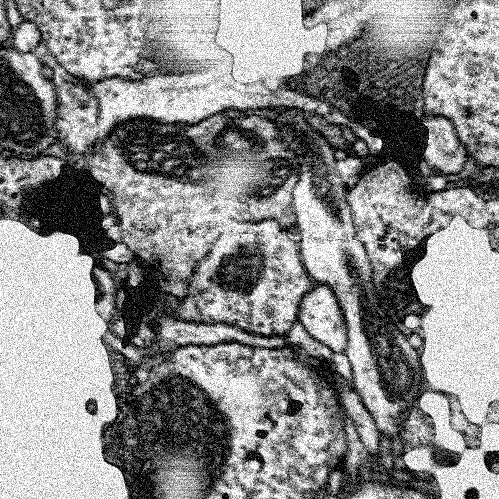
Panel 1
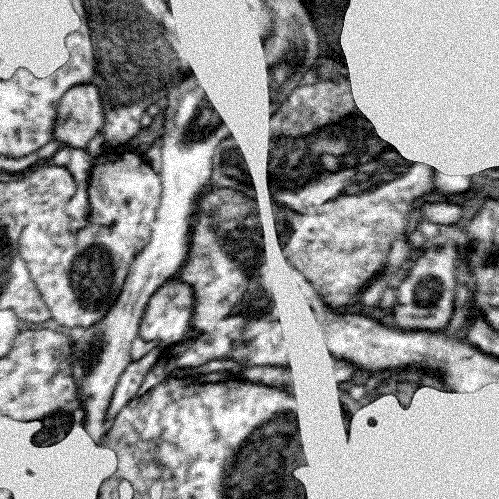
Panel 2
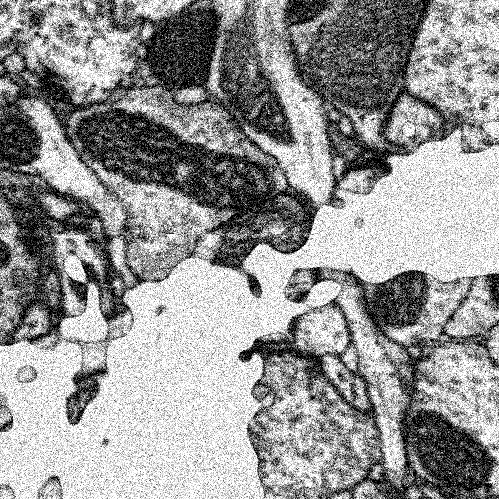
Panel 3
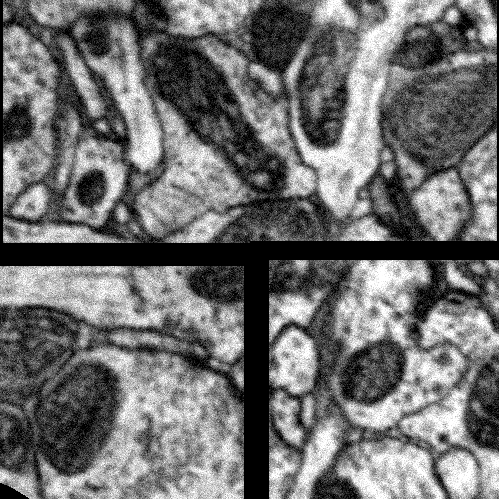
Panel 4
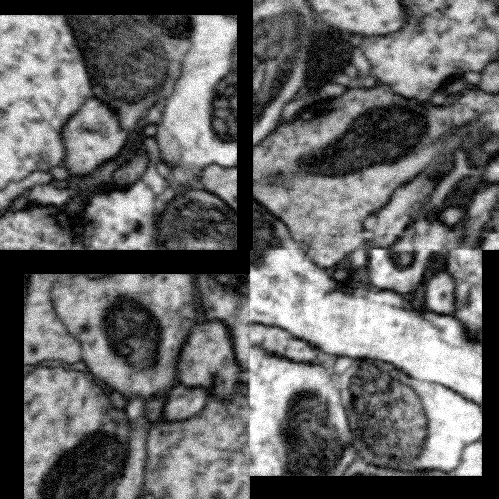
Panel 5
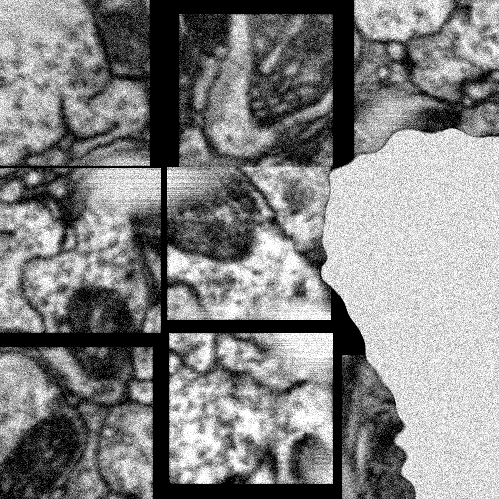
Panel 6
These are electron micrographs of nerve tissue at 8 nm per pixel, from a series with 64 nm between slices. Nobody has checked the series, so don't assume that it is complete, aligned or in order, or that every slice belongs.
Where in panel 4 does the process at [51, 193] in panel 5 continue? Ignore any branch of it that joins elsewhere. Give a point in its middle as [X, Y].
[457, 281]

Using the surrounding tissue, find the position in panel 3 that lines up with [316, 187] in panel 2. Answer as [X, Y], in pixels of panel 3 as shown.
[199, 205]

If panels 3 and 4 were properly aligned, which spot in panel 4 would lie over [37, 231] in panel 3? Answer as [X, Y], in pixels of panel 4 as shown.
[74, 126]

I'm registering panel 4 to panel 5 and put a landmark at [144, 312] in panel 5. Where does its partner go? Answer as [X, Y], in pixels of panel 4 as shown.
[363, 354]

